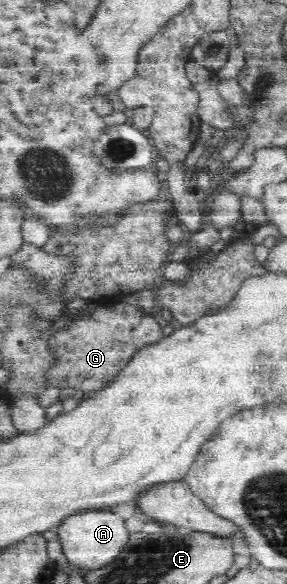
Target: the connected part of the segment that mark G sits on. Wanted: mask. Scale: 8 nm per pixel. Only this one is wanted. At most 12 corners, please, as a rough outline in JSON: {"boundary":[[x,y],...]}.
{"boundary":[[117,303],[49,338],[49,383],[103,389],[144,346],[155,316]]}

